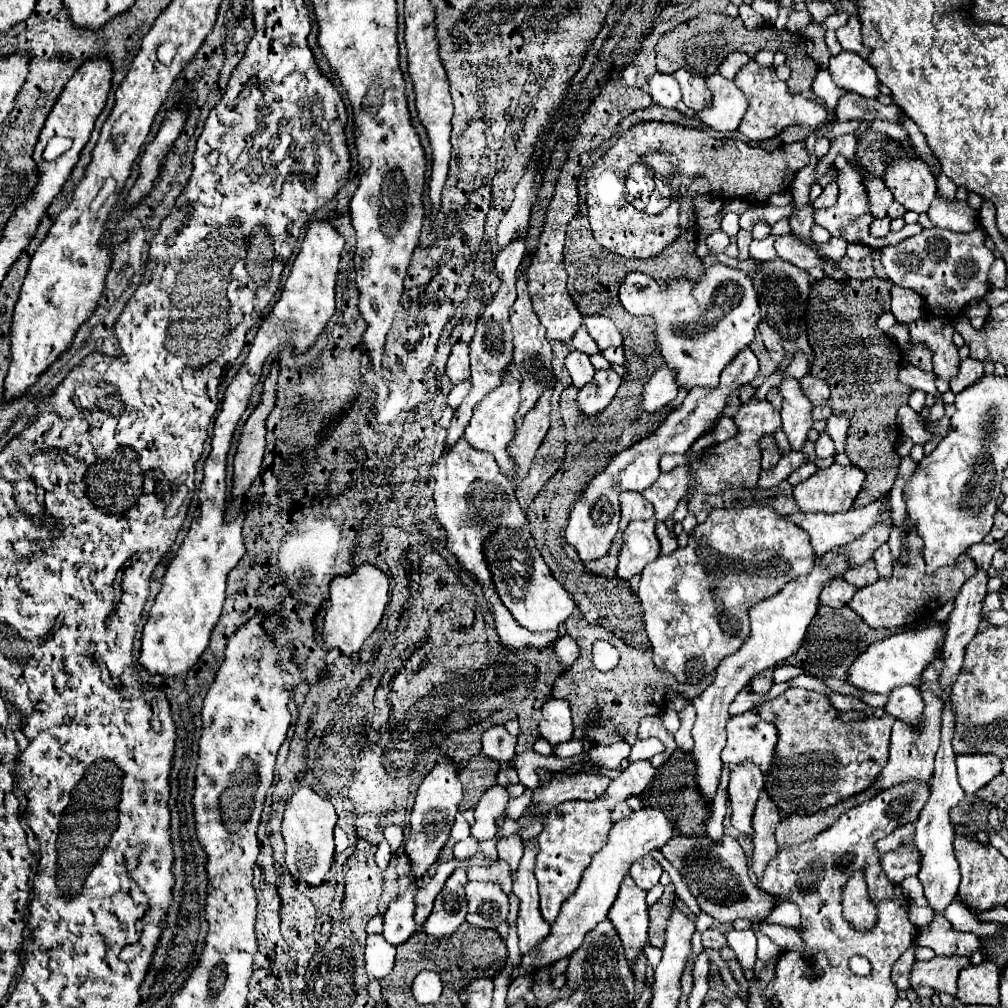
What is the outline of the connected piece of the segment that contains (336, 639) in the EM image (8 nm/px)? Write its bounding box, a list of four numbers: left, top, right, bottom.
[322,564,388,656]

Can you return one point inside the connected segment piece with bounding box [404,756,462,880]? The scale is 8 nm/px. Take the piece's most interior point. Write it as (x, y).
(440, 793)

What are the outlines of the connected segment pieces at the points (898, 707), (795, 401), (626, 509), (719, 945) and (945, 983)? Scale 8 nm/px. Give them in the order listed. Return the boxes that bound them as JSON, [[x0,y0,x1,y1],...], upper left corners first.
[[884,686,924,732],[780,378,812,450],[620,492,654,520],[702,928,728,950],[910,956,970,994]]

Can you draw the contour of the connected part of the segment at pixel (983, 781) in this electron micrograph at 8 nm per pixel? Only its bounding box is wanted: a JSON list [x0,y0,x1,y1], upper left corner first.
[958,754,1000,794]

